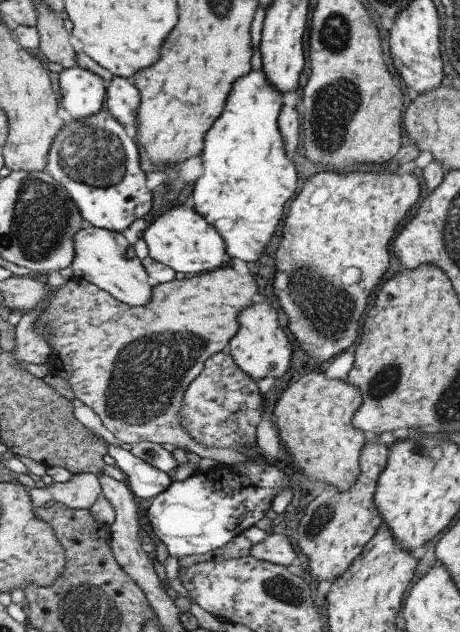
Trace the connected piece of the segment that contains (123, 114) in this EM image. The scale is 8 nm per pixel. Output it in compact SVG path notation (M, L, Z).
M113 76L105 85L104 104L106 104L106 110L124 128L134 128L137 125L135 116L139 94L132 82L131 77Z

